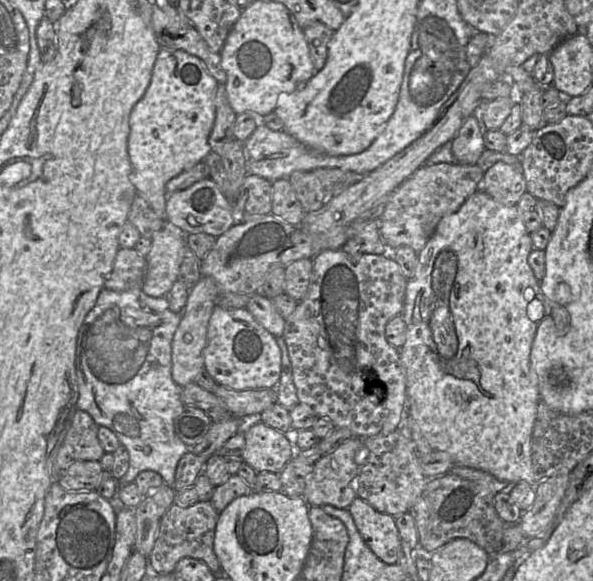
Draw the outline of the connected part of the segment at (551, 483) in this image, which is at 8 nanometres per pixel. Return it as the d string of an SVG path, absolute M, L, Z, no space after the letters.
M569 474L551 476L535 484L535 501L516 523L526 539L538 537L550 527L568 484Z

